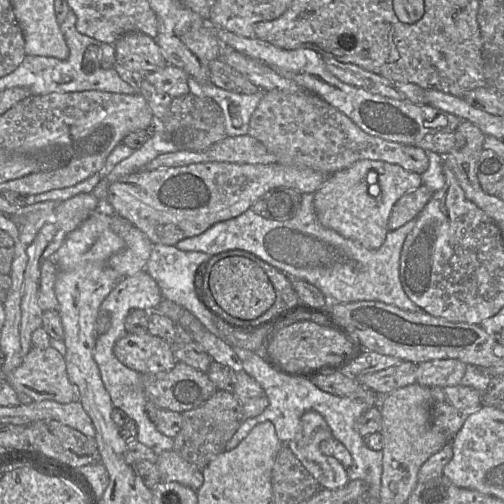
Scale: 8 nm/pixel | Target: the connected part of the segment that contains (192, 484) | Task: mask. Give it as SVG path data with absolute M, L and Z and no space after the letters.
M174 450L160 453L156 467L161 482L178 482L197 491L203 484L203 475L196 466L185 461Z

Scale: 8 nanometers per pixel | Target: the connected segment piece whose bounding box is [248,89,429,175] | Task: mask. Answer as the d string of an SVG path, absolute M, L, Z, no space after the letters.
M304 89L264 91L250 118L248 134L275 155L277 163L307 167L326 175L348 168L359 160L384 161L419 175L429 167L428 153L424 149L371 135L328 102Z

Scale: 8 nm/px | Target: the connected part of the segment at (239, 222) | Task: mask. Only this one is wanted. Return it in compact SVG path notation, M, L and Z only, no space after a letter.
M302 194L301 206L292 219L268 220L251 208L230 220L218 222L200 235L185 238L175 246L182 251L198 251L214 256L229 250L245 250L279 269L286 275L316 286L329 302L351 303L379 301L409 312L421 310L404 292L400 282L400 256L416 218L389 231L383 245L369 250L322 226L316 216L314 194Z

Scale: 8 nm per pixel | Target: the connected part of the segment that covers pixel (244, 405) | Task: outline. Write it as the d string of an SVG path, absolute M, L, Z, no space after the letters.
M243 370L236 373L233 394L240 404L245 419L260 415L269 404L262 386Z

